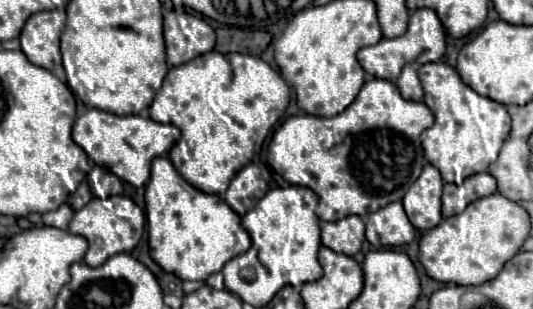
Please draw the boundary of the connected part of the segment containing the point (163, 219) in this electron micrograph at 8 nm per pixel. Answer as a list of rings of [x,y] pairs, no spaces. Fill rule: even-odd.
[[[158,156],[152,162],[152,172],[150,172],[148,184],[145,186],[145,207],[146,220],[148,220],[148,242],[150,242],[152,260],[164,272],[170,272],[170,274],[178,276],[180,280],[206,282],[206,278],[214,272],[220,272],[222,266],[230,258],[234,258],[238,254],[244,254],[252,246],[248,232],[240,224],[240,216],[224,200],[220,200],[220,196],[204,194],[204,192],[196,190],[194,186],[190,186],[174,170],[172,162],[166,156]]]

